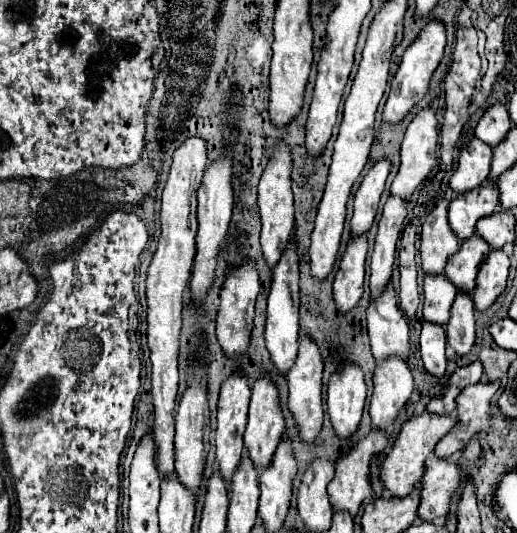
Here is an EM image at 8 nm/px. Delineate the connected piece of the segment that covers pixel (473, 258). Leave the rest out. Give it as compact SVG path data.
M473 234L473 240L463 240L457 256L449 256L449 264L445 266L447 278L463 292L471 292L475 288L475 276L479 272L481 262L489 252L489 244L481 240L481 236Z

